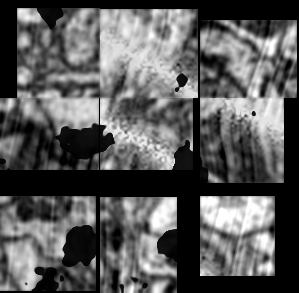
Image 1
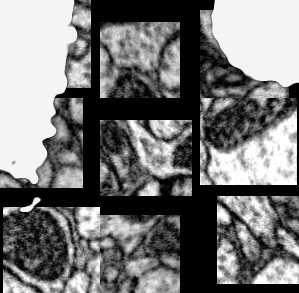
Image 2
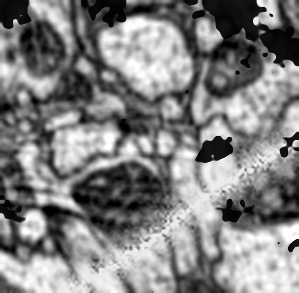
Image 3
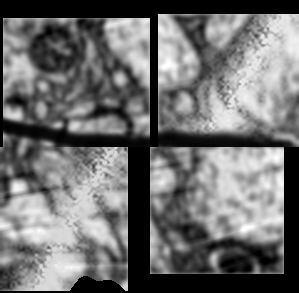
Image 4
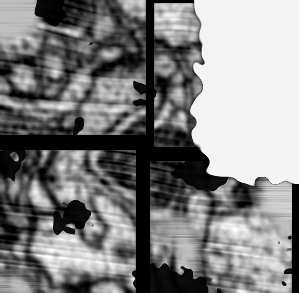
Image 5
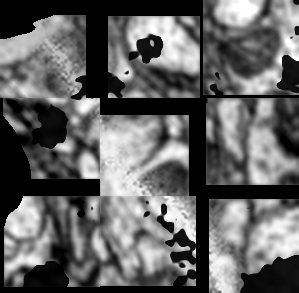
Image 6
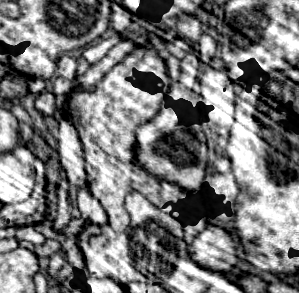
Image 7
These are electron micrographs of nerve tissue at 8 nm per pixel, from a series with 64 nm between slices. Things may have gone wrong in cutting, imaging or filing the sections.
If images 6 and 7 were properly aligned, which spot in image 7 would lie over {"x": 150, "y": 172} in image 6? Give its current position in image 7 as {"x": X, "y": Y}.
{"x": 159, "y": 123}

